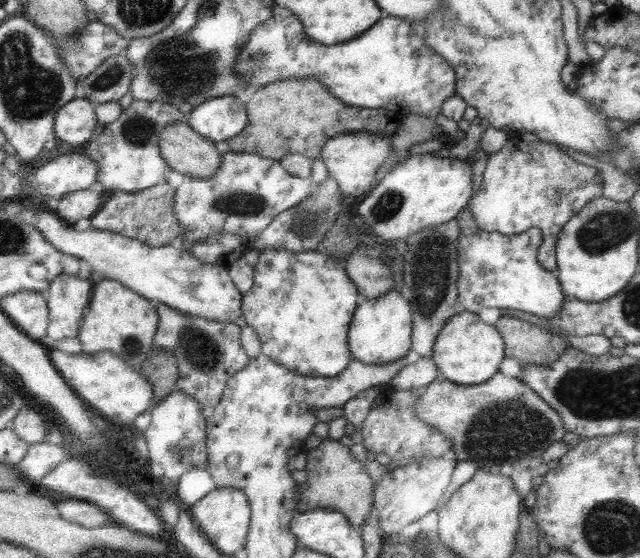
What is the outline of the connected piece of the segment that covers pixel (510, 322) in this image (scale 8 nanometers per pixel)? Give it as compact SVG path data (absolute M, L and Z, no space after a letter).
M502 315L494 326L503 337L505 356L514 359L520 367L526 367L527 365L550 365L571 347L571 343L566 338L542 329L536 324L521 320L516 316Z

